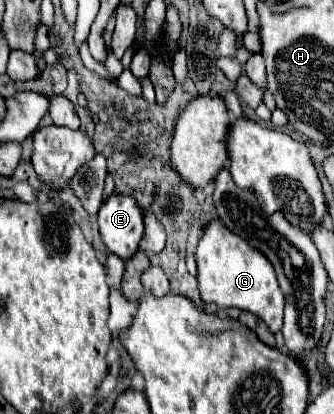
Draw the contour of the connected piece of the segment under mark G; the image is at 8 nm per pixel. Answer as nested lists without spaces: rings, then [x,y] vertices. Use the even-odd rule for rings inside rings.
[[[212,219],[204,225],[204,233],[196,247],[196,263],[198,263],[198,289],[200,297],[206,303],[216,303],[218,307],[238,307],[256,313],[264,319],[272,333],[282,329],[284,317],[284,295],[276,281],[272,263],[260,253],[252,249],[248,241],[236,237],[218,219]]]

